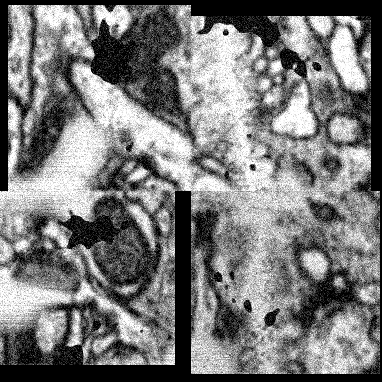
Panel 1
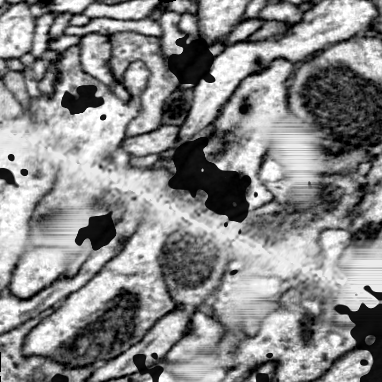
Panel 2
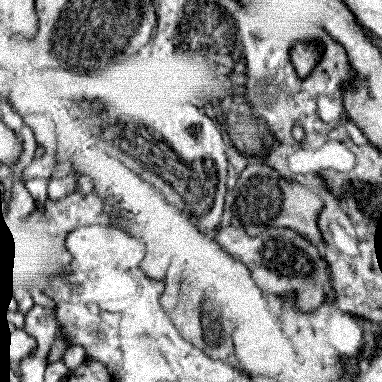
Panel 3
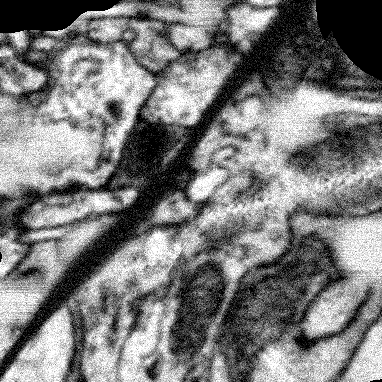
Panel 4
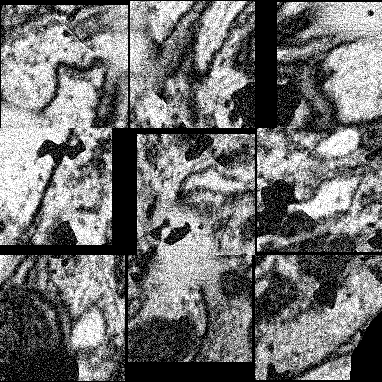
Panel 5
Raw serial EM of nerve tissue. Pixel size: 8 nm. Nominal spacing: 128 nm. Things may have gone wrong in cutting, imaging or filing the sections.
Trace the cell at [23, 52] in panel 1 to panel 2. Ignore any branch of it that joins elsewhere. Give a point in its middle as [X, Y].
[194, 262]

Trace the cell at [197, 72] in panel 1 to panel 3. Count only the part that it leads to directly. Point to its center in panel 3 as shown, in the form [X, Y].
[201, 315]

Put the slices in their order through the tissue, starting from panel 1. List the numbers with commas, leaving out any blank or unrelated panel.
1, 2, 3, 4, 5

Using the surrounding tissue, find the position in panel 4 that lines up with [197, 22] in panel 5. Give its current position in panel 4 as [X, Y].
[20, 201]

